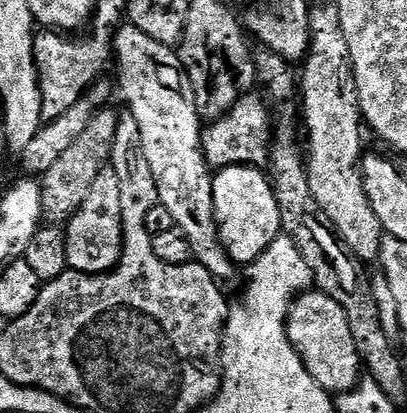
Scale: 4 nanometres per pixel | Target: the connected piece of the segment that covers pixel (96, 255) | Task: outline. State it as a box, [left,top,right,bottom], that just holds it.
[63,167,123,273]

